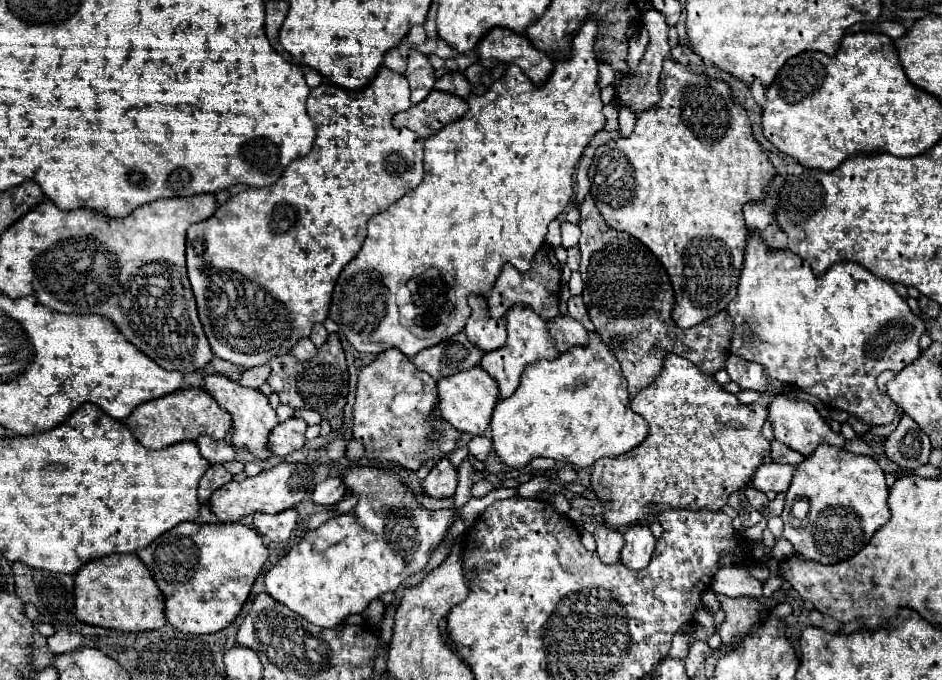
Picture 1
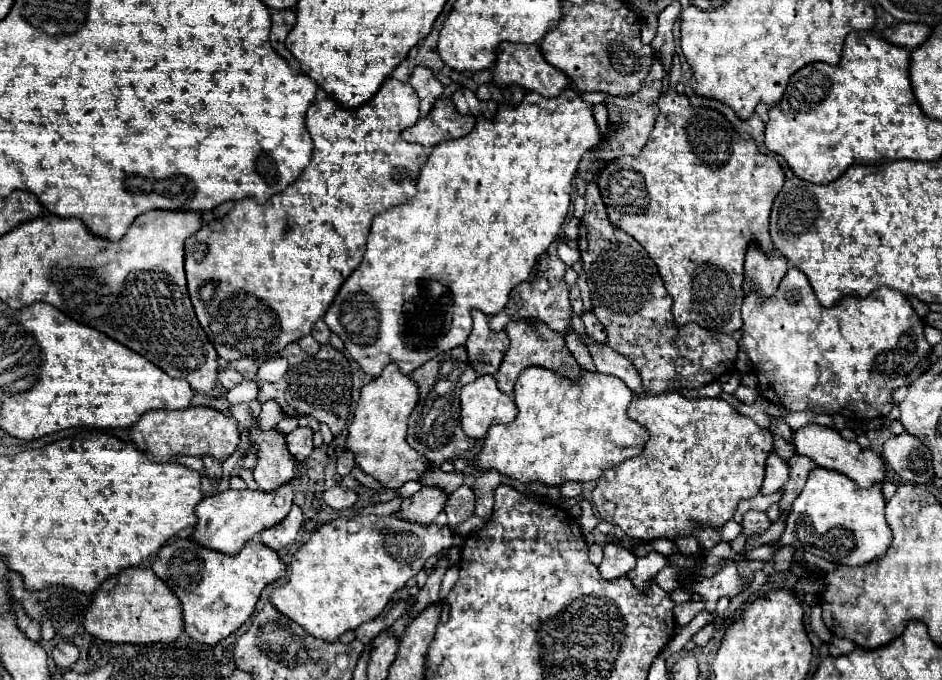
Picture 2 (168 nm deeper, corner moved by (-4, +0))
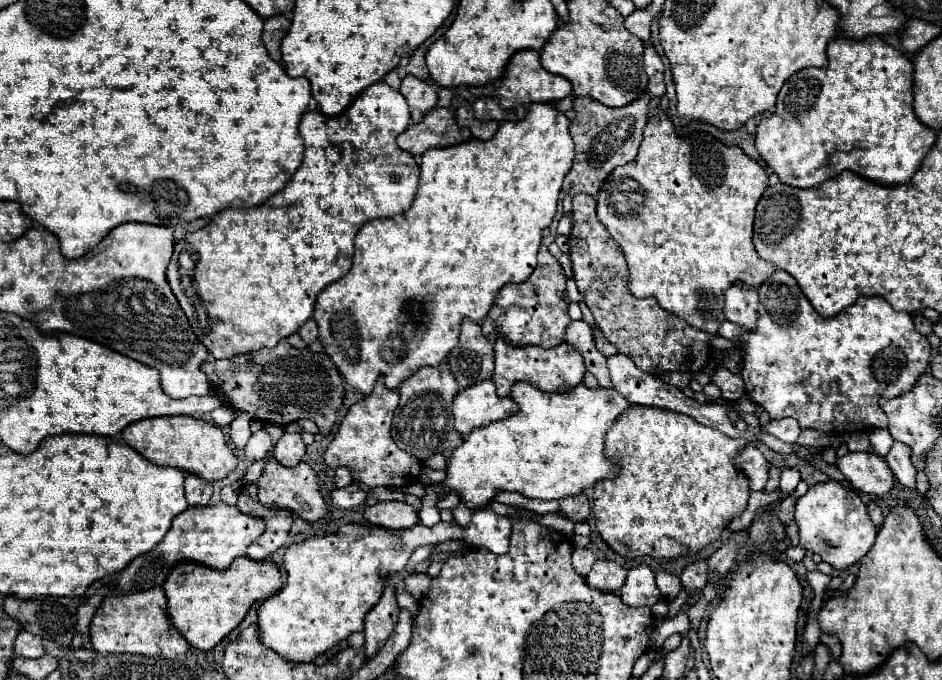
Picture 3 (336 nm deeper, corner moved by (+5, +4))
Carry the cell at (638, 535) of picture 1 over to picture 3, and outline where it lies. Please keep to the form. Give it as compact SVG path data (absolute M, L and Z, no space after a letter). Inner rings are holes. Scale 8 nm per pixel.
M638 565L628 571L628 579L620 589L620 597L630 607L650 607L662 599L654 573L648 565Z

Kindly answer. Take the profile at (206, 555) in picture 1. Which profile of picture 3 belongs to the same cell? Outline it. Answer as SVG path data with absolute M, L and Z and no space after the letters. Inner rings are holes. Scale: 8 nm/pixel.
M238 557L226 571L214 571L196 563L176 565L166 579L164 591L174 627L198 651L214 649L230 631L234 631L256 601L264 601L282 587L282 573L274 561L252 561Z

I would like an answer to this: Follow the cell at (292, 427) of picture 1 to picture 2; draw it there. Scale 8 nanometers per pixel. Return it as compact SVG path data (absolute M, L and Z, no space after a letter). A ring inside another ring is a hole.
M297 427L287 437L287 447L297 461L303 461L313 451L313 431L309 427Z

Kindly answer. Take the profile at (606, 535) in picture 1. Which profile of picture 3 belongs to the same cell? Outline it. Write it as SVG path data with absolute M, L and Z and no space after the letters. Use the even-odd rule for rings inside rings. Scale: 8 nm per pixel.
M606 559L596 561L592 571L586 577L586 583L590 587L598 591L606 591L606 593L618 593L624 581L626 581L626 569Z

